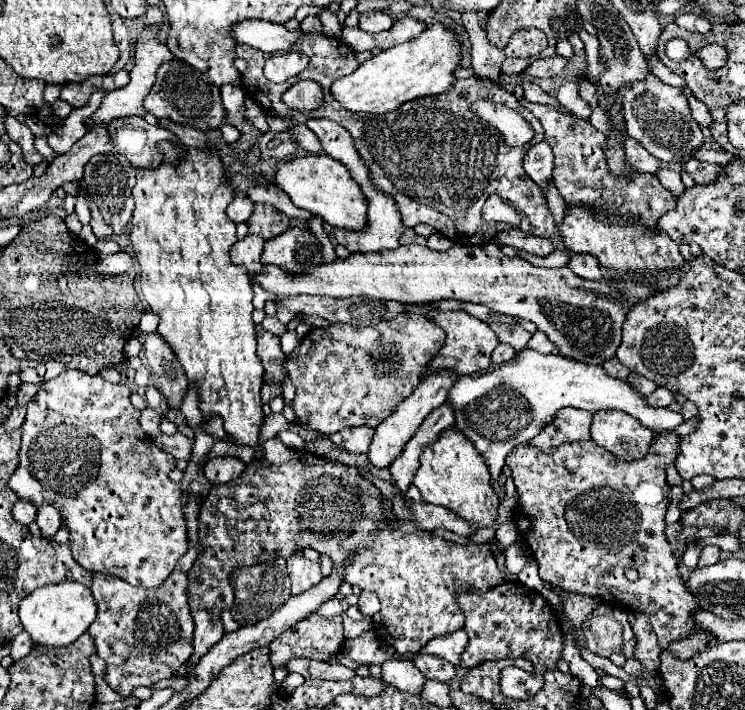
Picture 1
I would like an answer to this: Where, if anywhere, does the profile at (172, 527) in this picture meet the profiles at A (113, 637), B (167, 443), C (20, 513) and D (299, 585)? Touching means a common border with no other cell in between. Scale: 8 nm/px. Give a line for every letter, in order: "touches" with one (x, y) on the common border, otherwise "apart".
A: touches (142, 586)
B: touches (163, 449)
C: touches (28, 501)
D: apart

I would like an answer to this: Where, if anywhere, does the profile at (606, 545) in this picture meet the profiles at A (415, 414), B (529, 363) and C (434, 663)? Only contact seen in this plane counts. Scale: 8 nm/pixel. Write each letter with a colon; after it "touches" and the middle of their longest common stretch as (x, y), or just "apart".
A: apart
B: touches (513, 449)
C: apart

